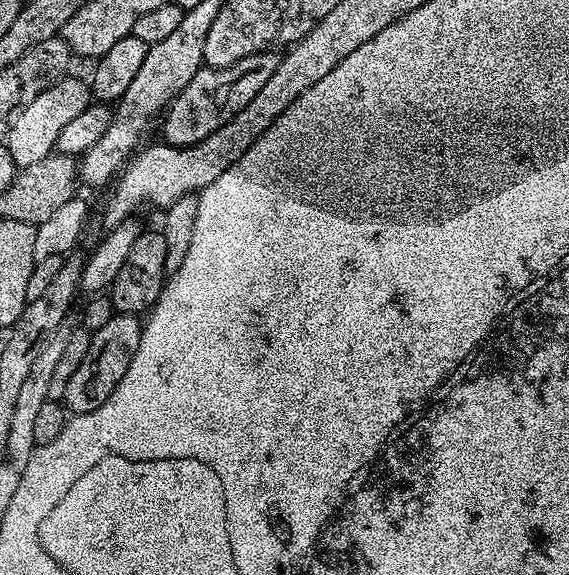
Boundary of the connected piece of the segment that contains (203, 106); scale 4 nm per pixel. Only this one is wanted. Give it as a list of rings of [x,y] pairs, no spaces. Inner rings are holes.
[[[269,50],[256,52],[225,68],[200,67],[198,74],[194,74],[194,78],[186,82],[186,90],[179,92],[163,113],[163,143],[173,144],[175,148],[185,148],[202,142],[202,138],[214,134],[218,126],[230,122],[230,118],[234,118],[238,110],[248,105],[250,98],[254,98],[254,94],[258,94],[258,90],[266,86],[270,74],[274,74],[279,61],[280,56],[275,51]]]

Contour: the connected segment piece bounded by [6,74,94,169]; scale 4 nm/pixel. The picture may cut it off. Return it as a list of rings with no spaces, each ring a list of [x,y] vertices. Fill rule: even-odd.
[[[65,75],[63,80],[55,80],[50,87],[42,90],[42,94],[38,94],[38,98],[34,98],[34,102],[30,102],[13,116],[8,126],[6,143],[17,169],[34,166],[34,162],[42,162],[42,158],[53,155],[62,130],[77,114],[82,114],[88,104],[93,103],[94,97],[89,85],[72,75]]]

